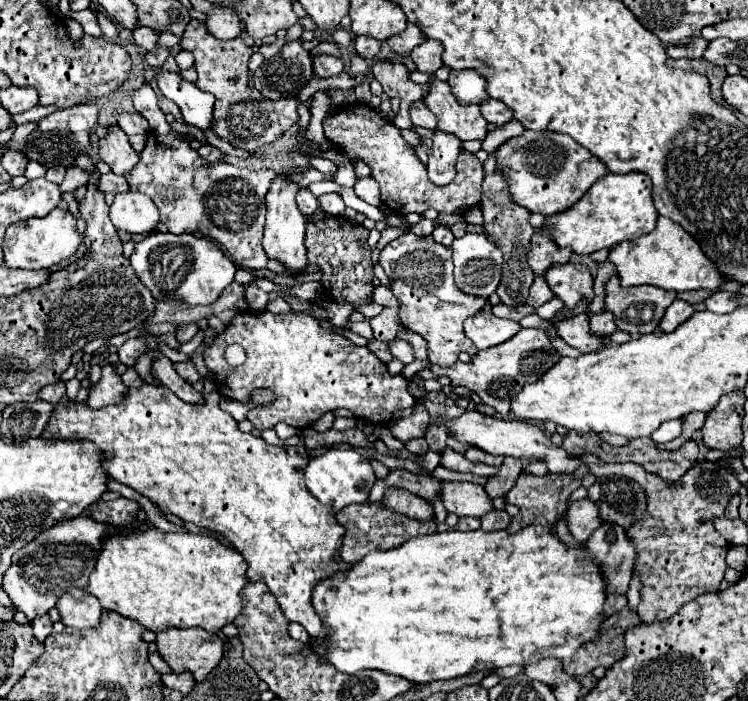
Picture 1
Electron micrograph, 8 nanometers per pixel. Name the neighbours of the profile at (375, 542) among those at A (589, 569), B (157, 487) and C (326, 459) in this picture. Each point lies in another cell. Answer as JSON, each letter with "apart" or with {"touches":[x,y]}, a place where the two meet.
{"A":{"touches":[394,547]},"B":{"touches":[342,540]},"C":{"touches":[351,504]}}

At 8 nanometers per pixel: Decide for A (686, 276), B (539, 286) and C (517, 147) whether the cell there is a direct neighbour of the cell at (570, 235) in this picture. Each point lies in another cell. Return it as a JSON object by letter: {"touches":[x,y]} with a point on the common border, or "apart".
{"A":{"touches":[637,237]},"B":"apart","C":{"touches":[580,198]}}

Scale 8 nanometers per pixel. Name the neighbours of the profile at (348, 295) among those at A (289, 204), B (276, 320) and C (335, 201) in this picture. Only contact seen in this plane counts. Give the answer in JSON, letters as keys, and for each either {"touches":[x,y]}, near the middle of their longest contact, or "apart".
{"A":{"touches":[304,240]},"B":"apart","C":{"touches":[330,213]}}

